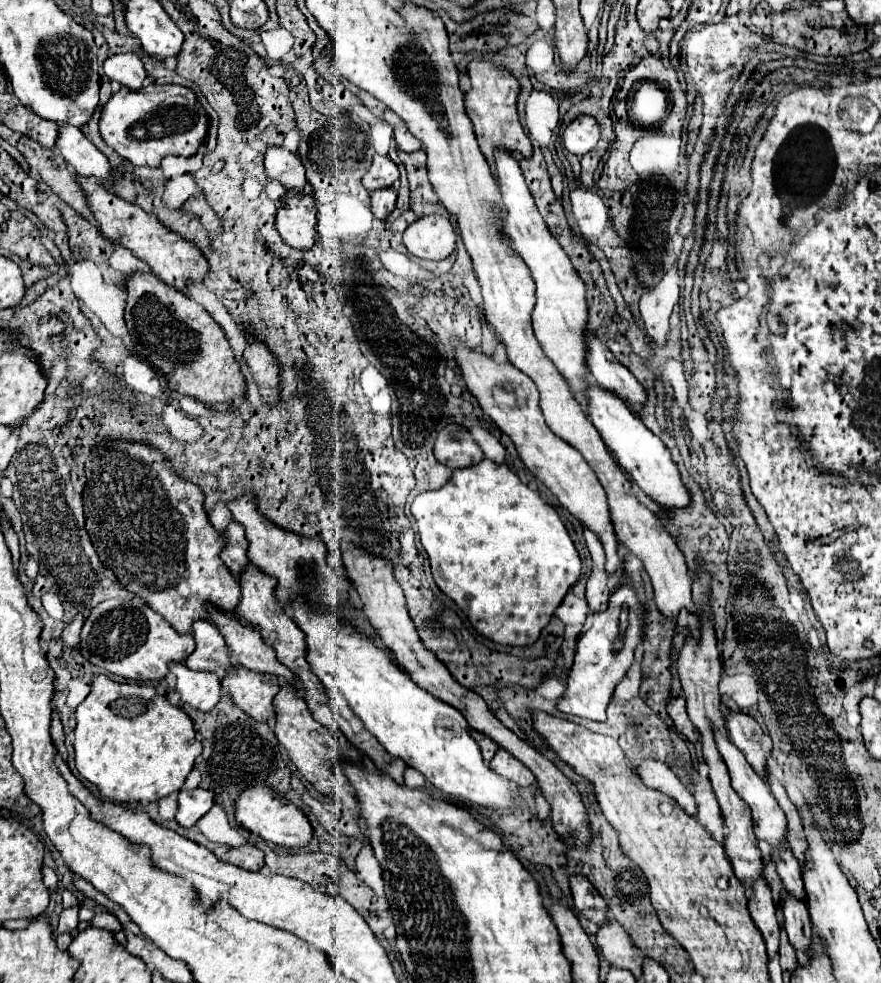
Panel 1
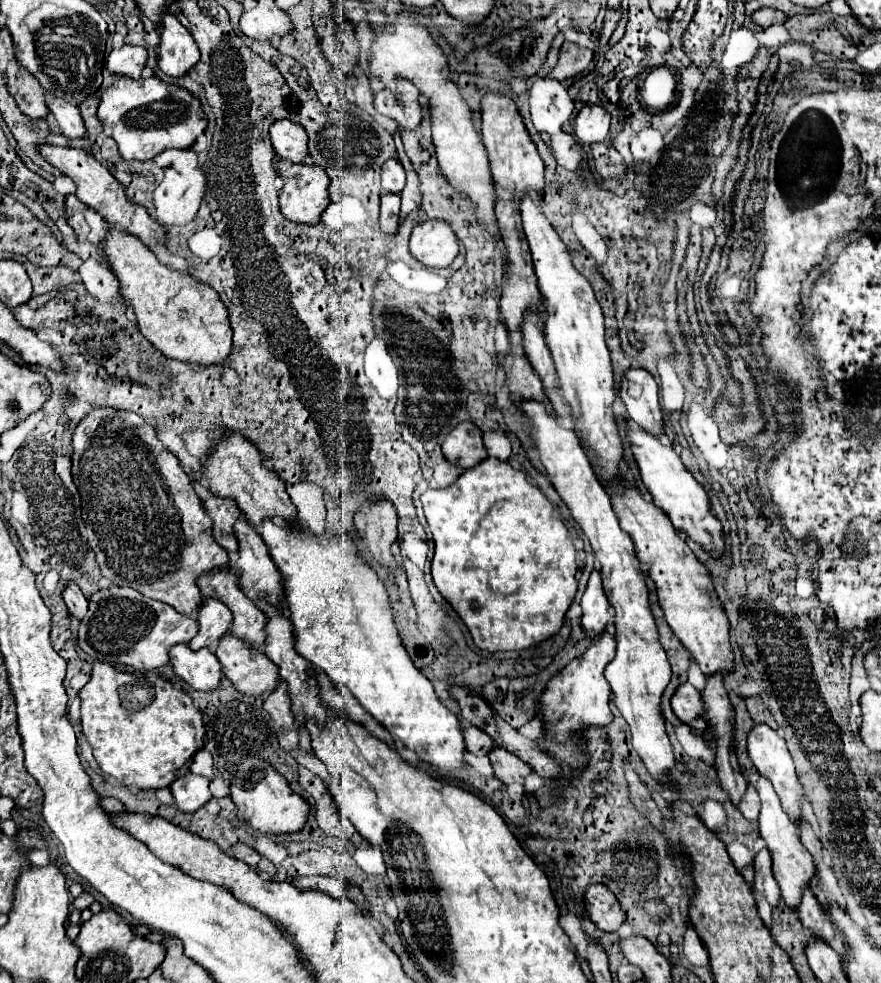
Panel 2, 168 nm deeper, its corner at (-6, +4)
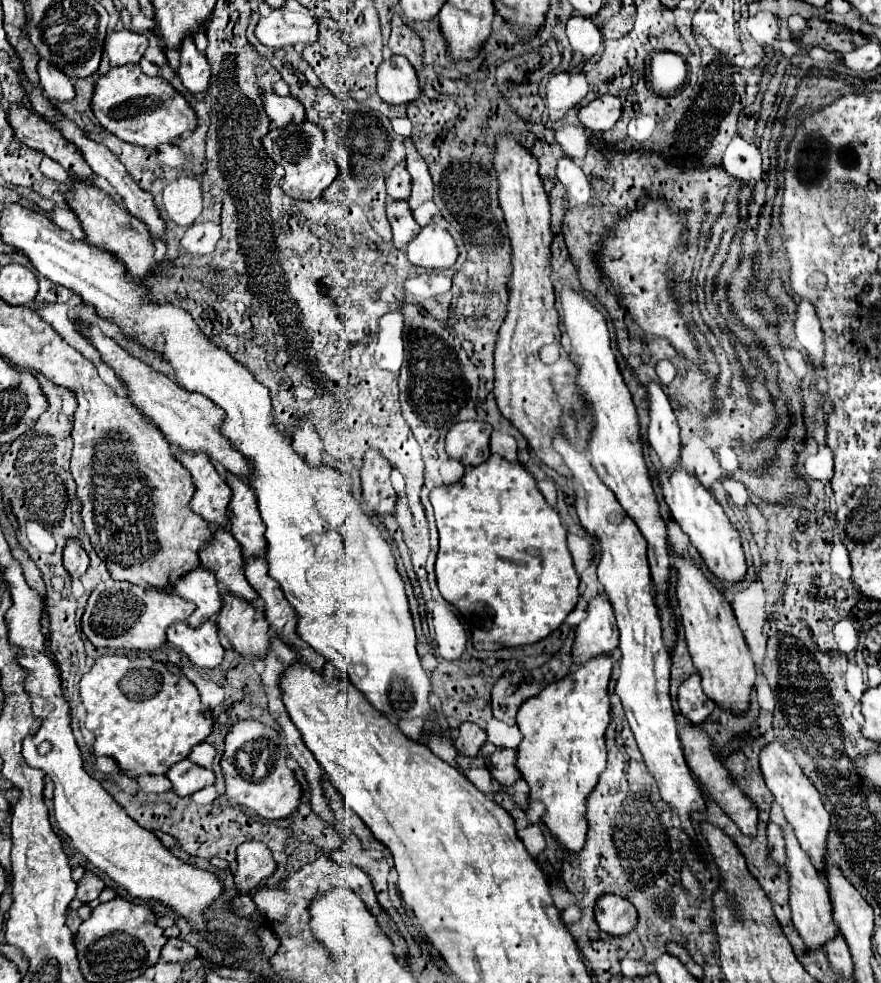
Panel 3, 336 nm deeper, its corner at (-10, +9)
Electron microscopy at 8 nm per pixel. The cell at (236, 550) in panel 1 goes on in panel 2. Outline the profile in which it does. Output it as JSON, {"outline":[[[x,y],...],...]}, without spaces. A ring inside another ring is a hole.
{"outline":[[[212,495],[210,499],[202,501],[202,507],[206,515],[214,521],[212,537],[218,545],[222,545],[226,551],[238,551],[238,541],[234,535],[234,523],[240,517],[240,509],[234,503],[234,499],[224,499]]]}

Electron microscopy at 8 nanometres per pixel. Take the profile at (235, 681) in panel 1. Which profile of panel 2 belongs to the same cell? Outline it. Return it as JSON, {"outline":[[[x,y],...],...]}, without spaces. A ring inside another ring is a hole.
{"outline":[[[226,633],[218,639],[216,657],[224,667],[224,675],[248,695],[274,691],[278,685],[278,667],[256,647],[248,647],[242,639]]]}

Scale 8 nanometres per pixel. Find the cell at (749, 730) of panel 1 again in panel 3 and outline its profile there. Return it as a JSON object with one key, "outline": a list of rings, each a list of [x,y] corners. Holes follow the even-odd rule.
{"outline":[[[770,742],[760,752],[760,770],[766,780],[768,790],[774,794],[774,800],[782,806],[786,820],[796,832],[796,838],[800,846],[808,852],[810,860],[822,872],[824,856],[826,856],[826,834],[830,828],[830,816],[822,804],[822,798],[814,784],[808,780],[808,776],[802,772],[798,762],[794,760],[794,754],[782,744],[782,742]]]}

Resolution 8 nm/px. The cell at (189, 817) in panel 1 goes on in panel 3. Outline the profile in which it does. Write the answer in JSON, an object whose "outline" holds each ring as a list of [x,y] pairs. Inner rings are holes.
{"outline":[[[106,654],[82,676],[80,696],[86,708],[84,726],[96,736],[94,754],[114,758],[122,774],[138,778],[168,772],[166,776],[174,784],[172,790],[182,798],[214,784],[212,770],[184,760],[212,732],[212,714],[202,706],[196,686],[178,666],[152,658]]]}

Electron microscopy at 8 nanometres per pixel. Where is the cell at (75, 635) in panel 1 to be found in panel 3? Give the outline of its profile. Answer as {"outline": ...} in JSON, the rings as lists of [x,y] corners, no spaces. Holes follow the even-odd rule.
{"outline":[[[70,540],[68,546],[64,548],[64,568],[68,570],[68,574],[72,574],[72,580],[80,580],[86,574],[88,568],[88,554],[86,550],[80,546],[80,542]]]}

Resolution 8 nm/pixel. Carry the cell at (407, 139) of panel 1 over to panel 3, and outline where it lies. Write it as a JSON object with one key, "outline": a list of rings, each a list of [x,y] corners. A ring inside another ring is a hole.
{"outline":[[[388,56],[378,68],[378,96],[390,106],[402,106],[420,98],[416,70],[404,56]]]}

